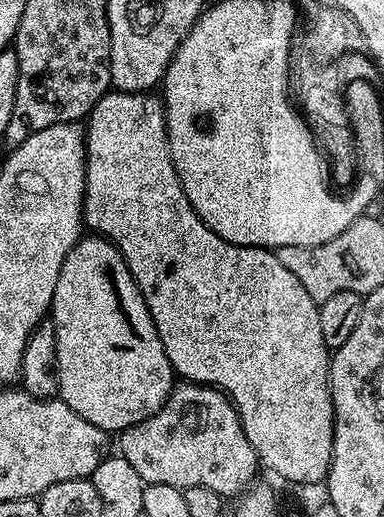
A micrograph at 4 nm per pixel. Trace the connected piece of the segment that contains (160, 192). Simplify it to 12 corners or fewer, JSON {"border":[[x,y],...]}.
{"border":[[166,112],[84,122],[84,222],[124,256],[175,375],[259,463],[325,483],[331,351],[277,253],[184,196]]}

